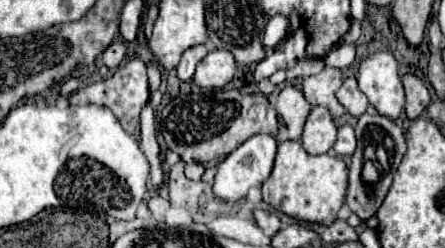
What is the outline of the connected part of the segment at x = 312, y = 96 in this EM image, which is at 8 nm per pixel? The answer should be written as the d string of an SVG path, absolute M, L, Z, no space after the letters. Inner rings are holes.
M324 67L318 75L306 77L302 83L302 93L310 105L322 105L326 107L332 117L340 117L346 113L346 109L338 103L336 91L342 85L342 71L336 67Z

